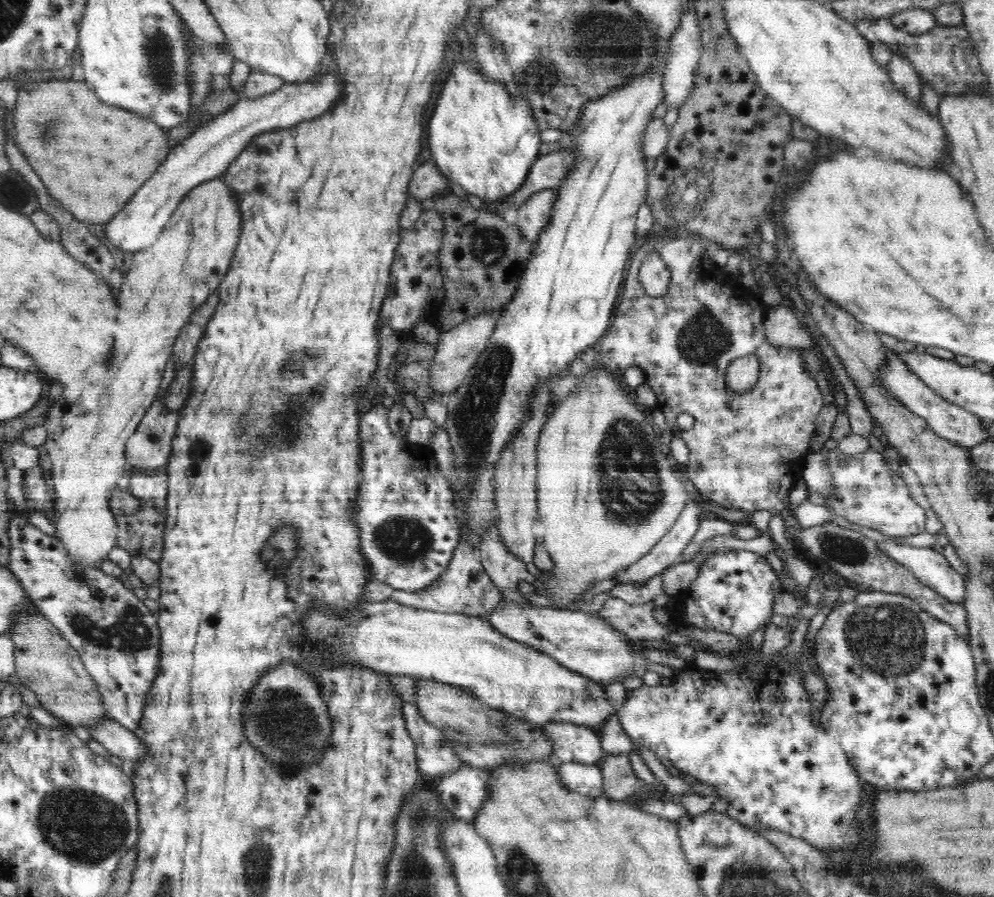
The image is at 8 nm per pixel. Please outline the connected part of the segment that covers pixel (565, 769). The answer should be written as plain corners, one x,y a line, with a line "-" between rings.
558,763
557,777
560,784
572,792
592,798
603,795
603,776
599,764

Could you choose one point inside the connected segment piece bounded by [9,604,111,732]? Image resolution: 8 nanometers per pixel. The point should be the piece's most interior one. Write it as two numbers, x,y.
44,661

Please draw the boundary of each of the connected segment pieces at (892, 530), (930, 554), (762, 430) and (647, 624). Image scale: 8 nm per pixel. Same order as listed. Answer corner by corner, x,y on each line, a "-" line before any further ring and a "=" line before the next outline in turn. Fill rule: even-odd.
838,447
834,450
824,449
826,467
832,473
832,492
826,497
828,511
838,518
844,518
851,523
871,528
886,534
886,536
914,536
925,532
926,516
924,510
918,506
897,472
891,472
890,464
883,454
874,448
866,449
864,454
849,456
=
892,540
877,542
877,548
890,560
907,568
925,586
963,605
966,594
964,576
950,567
942,553
933,548
917,548
=
685,235
674,238
673,240
670,240
670,242
658,242
655,239
650,239
640,251
636,251
636,254
633,255
628,262
622,290
620,291
620,300
614,310
614,316
611,319
608,330
606,330
604,336
600,338
596,345
596,351
601,364
606,366
610,371
620,370
620,374
622,375
624,374
625,369
632,364
635,364
642,369
646,382
648,385
652,386
652,390
656,392
658,400
657,407
665,415
667,422
666,429
671,432
672,435
682,438
688,446
688,449
690,449
690,460
686,462
686,472
684,476
688,480
690,490
697,499
704,498
704,500
712,500
712,502
716,502
726,509
741,510
746,514
753,514
758,510
768,510
772,515
775,515
780,513
786,506
790,506
788,495
793,490
794,486
796,486
798,480
803,477
804,467
806,467
806,456
810,453
810,439
815,433
815,418
825,405
822,400
823,394
818,391
818,384
816,381
806,373
806,370
804,370
802,355
800,355
798,350
790,349
788,347
778,348
766,339
766,333
764,333
764,314
752,314
752,312
756,312
756,308
754,308
754,310
750,310
750,308
746,310
746,302
750,304
750,300
744,300
744,298
736,296
736,294
734,294
734,296
728,294
730,288
728,288
728,280
722,280
722,278
724,278
724,275
722,275
723,271
724,270
720,270
720,266
717,263
714,263
713,260
710,260
710,257
708,257
708,242
698,236
-
647,253
658,254
662,257
662,260
666,263
668,269
670,269
670,286
664,296
648,296
639,281
639,268
642,264
643,256
-
651,332
656,332
657,334
657,339
655,341
650,338
-
752,354
757,356
760,361
758,380
756,381
754,388
748,393
736,394
725,385
725,368
735,358
-
682,412
688,412
688,414
691,414
694,418
694,425
689,430
678,427
676,422
676,418
678,418
678,415
682,414
=
607,597
598,615
629,639
658,640
672,634
672,625
658,623
652,611
654,602
631,605
619,598

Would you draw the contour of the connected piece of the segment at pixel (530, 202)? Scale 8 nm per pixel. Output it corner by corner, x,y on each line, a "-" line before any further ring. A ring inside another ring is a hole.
546,189
535,192
519,206
515,224
528,241
536,243
542,230
548,226
556,198
558,189

